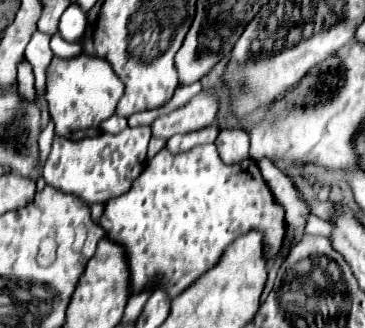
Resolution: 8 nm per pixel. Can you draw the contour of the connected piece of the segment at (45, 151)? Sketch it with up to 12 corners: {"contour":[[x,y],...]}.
{"contour":[[53,121],[39,137],[39,167],[43,167],[55,137]]}

